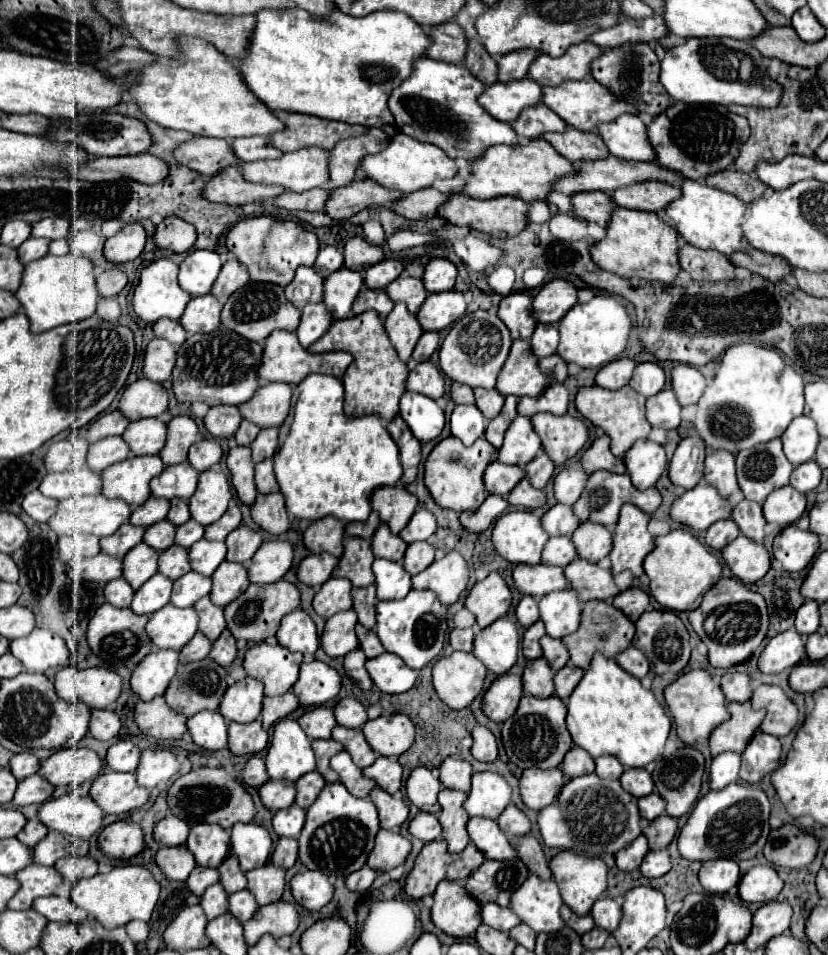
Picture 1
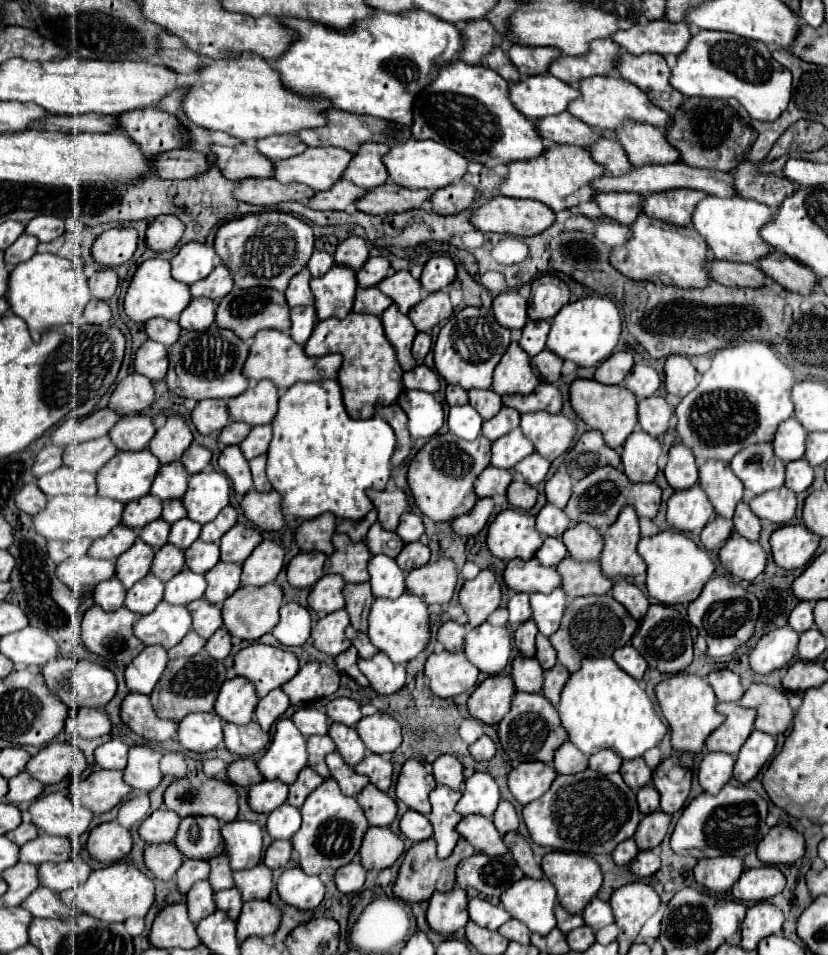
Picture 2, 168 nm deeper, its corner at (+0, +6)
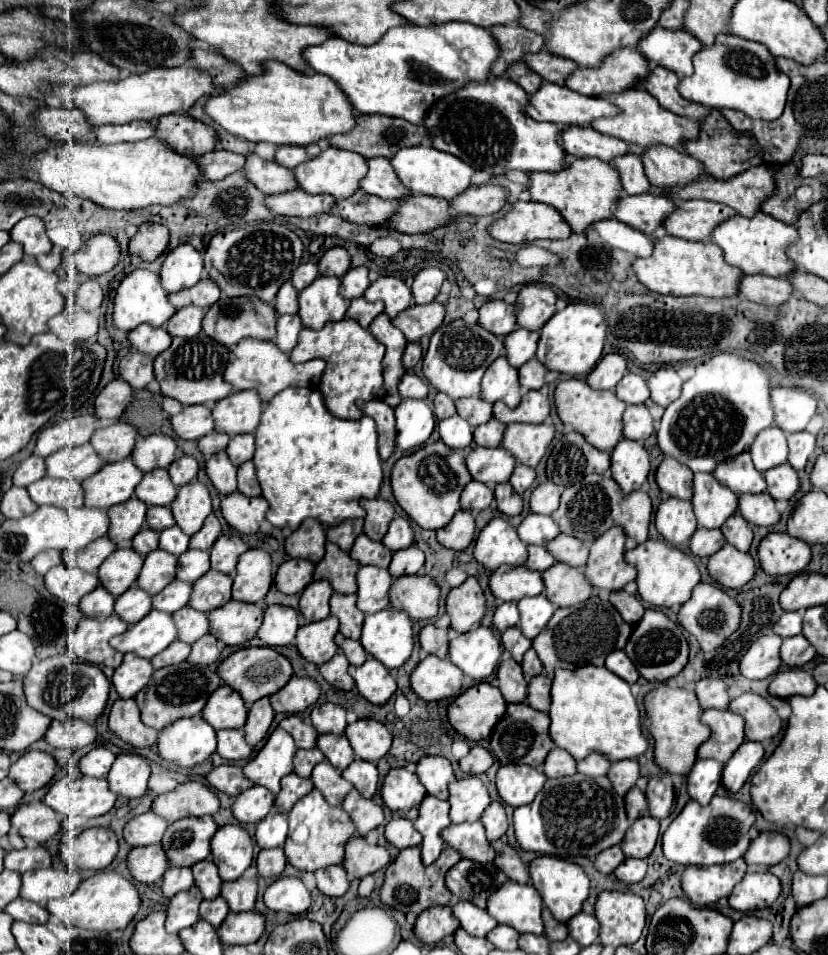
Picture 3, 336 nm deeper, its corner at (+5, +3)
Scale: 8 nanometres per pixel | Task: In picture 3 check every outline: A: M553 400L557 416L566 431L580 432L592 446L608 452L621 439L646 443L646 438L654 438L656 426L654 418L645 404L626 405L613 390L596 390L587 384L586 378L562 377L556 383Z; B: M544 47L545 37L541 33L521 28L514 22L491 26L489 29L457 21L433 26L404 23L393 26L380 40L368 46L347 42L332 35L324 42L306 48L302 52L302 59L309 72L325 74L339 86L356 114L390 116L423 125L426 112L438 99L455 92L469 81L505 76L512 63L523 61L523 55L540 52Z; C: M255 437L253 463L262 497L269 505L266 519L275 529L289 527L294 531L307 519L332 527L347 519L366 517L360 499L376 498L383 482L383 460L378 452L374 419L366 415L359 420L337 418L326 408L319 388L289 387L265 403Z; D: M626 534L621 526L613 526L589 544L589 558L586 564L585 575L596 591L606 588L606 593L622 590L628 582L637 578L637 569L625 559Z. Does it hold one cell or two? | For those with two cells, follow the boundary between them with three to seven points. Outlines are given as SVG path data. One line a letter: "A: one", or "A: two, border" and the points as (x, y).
A: two, border (627, 405), (622, 414), (623, 437)
B: two, border (489, 29), (488, 31), (498, 49), (498, 55), (491, 63), (489, 69), (491, 76)
C: one
D: one

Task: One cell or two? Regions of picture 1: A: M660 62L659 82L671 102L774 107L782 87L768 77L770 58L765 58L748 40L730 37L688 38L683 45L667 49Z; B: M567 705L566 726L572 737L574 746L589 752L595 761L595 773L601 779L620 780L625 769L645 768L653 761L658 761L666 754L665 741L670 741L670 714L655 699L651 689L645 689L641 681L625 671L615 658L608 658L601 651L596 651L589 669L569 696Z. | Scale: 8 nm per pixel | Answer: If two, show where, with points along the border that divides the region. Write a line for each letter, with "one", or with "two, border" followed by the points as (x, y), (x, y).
A: one
B: two, border (594, 759), (601, 755), (612, 755), (625, 768)

